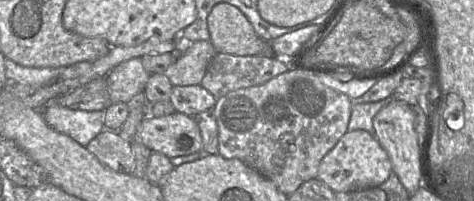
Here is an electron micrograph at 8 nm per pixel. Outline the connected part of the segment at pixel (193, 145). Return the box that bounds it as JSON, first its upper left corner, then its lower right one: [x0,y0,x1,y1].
[134,111,202,159]

